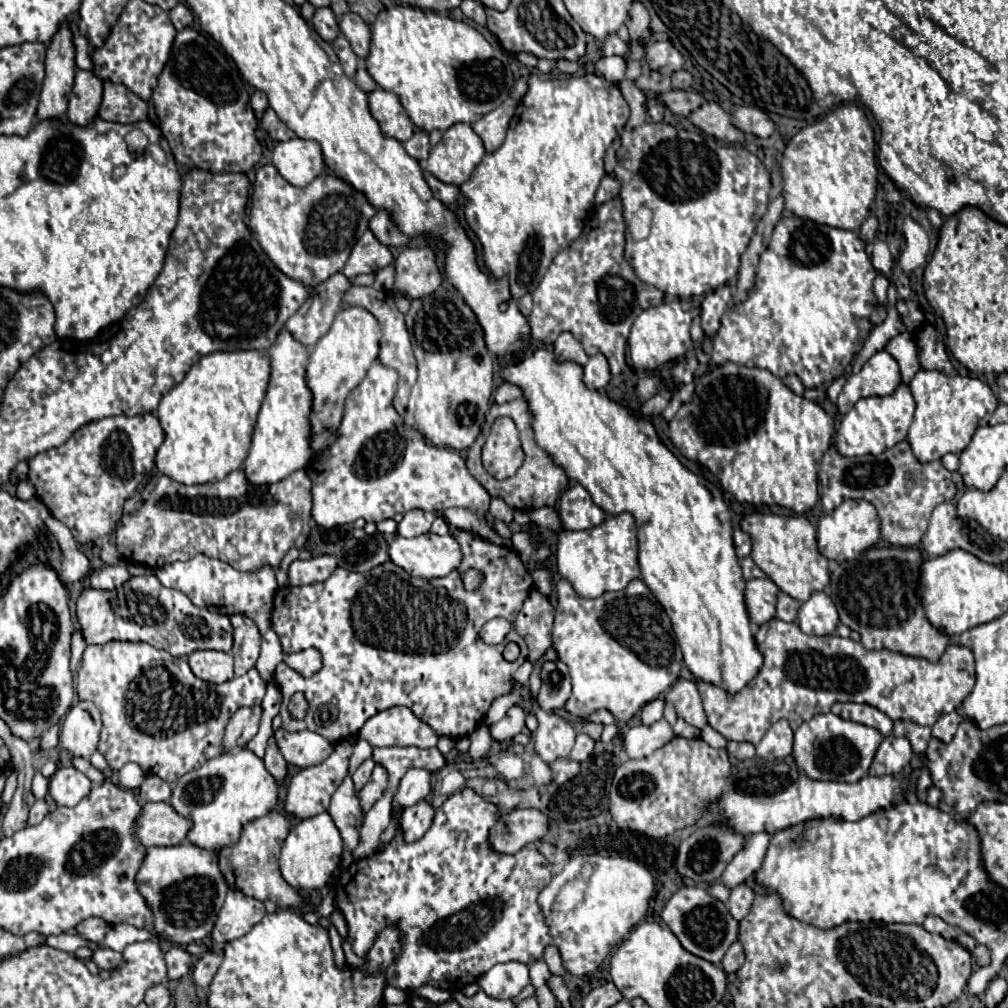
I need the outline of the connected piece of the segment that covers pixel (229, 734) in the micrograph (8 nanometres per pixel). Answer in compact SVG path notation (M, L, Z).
M243 707L239 709L227 723L225 735L223 735L223 751L231 749L241 749L245 747L259 729L259 719L261 719L261 707Z

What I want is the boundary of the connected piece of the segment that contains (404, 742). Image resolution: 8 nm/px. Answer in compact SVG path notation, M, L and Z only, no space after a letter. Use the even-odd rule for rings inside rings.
M391 707L371 717L359 737L373 747L435 747L439 737L407 707Z

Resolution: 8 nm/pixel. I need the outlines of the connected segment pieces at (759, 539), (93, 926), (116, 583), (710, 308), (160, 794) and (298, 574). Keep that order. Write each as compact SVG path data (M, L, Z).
M751 513L741 519L741 529L751 537L753 561L783 593L797 601L805 601L813 591L823 591L829 585L827 559L819 553L815 527L805 517Z
M99 917L83 919L83 921L75 927L75 931L79 933L79 937L81 937L81 939L87 939L87 941L101 941L101 939L105 937L107 929L109 929L109 925L107 925L103 919L99 919Z
M109 565L109 567L103 567L103 569L91 573L91 587L101 589L101 591L111 591L111 589L121 587L129 577L131 575L129 575L127 567Z
M721 285L705 295L701 303L701 327L705 331L705 339L711 339L711 335L721 325L721 315L725 313L729 301L731 301L731 291L727 285Z
M147 775L143 785L139 787L139 799L147 801L169 801L171 799L171 785L165 783L159 775Z
M319 555L307 561L293 561L287 569L289 585L311 585L325 581L337 567L337 559L333 555Z

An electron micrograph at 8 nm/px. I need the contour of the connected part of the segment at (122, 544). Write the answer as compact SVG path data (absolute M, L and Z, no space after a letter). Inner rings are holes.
M297 469L295 473L291 473L287 479L279 481L279 483L273 483L273 485L251 485L247 483L245 475L241 471L233 471L229 473L223 481L215 481L215 483L205 483L205 485L193 485L193 487L185 487L173 479L169 479L167 475L163 473L155 473L151 477L151 481L143 487L139 487L135 491L135 495L131 499L125 501L125 507L123 507L123 519L119 521L117 529L115 529L115 537L117 537L117 549L119 553L123 555L123 559L127 563L139 563L139 565L147 565L151 569L155 567L163 567L165 563L173 563L173 561L187 561L191 557L195 557L197 553L203 553L207 557L213 557L213 559L221 559L233 567L237 567L239 571L257 571L265 565L269 567L277 567L283 559L283 555L291 549L291 547L297 547L301 549L309 537L309 521L311 521L311 481L305 473L305 469Z

